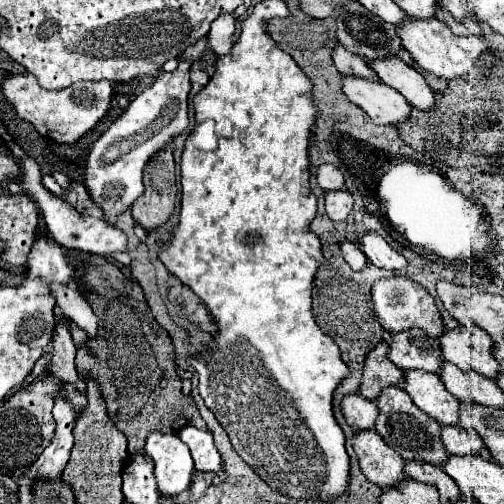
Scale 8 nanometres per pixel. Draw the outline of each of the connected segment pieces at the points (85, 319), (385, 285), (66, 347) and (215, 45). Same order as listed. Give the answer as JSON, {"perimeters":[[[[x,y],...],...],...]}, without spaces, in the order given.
{"perimeters":[[[[51,284],[51,292],[53,292],[55,300],[57,300],[55,312],[65,314],[79,328],[83,328],[87,332],[87,336],[95,336],[95,332],[97,332],[97,316],[93,314],[93,310],[85,302],[85,298],[79,294],[79,290],[75,286]]],[[[401,276],[383,278],[373,284],[371,294],[373,294],[375,312],[377,312],[377,318],[379,318],[379,324],[383,326],[383,330],[395,334],[395,332],[403,332],[409,328],[421,328],[431,338],[439,338],[445,332],[441,312],[437,310],[433,296],[421,284],[417,284],[409,278],[401,278]]],[[[57,320],[57,328],[53,334],[53,342],[51,342],[51,352],[53,352],[53,360],[49,364],[49,372],[53,376],[57,376],[61,382],[71,382],[71,384],[79,384],[79,376],[75,372],[73,360],[75,360],[75,344],[71,340],[71,334],[65,326],[63,320]]],[[[225,14],[225,16],[219,16],[213,24],[211,24],[211,30],[207,34],[207,44],[209,48],[217,54],[217,56],[223,56],[223,54],[229,54],[231,48],[233,48],[233,32],[235,32],[235,16],[233,14]]]]}

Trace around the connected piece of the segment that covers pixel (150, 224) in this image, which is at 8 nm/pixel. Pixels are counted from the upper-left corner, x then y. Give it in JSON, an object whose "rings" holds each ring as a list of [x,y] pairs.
{"rings":[[[169,146],[149,160],[143,182],[145,192],[133,202],[131,212],[135,222],[143,230],[155,232],[171,218],[175,210],[175,196],[177,196],[175,160]]]}

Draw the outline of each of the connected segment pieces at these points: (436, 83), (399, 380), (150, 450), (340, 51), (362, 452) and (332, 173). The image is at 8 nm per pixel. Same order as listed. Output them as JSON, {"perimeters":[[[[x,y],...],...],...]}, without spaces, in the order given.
{"perimeters":[[[[415,66],[415,69],[423,75],[427,84],[434,92],[439,93],[446,89],[448,84],[447,80],[438,78],[430,72],[423,70],[423,68],[419,68],[419,66]]],[[[381,342],[375,350],[371,350],[365,358],[363,380],[361,380],[361,394],[369,400],[375,400],[383,386],[403,386],[403,370],[399,370],[387,358],[387,342]]],[[[153,432],[147,438],[145,452],[155,462],[159,496],[171,498],[187,490],[193,472],[193,458],[189,448],[179,440],[179,436]]],[[[341,44],[333,50],[333,62],[335,62],[337,70],[339,70],[343,76],[351,74],[351,76],[357,76],[357,78],[361,78],[361,76],[363,76],[363,78],[371,78],[373,82],[377,80],[375,74],[373,74],[373,70],[371,70],[371,66],[367,66],[367,60],[363,60],[363,58],[357,56],[357,54],[347,52]]],[[[375,430],[355,432],[353,448],[359,456],[359,464],[369,482],[383,490],[395,488],[407,480],[405,460],[391,450]]],[[[321,164],[321,166],[317,168],[317,184],[319,184],[325,192],[329,192],[329,190],[339,190],[339,188],[343,188],[343,184],[345,184],[343,172],[341,172],[337,166],[333,166],[333,164]]]]}

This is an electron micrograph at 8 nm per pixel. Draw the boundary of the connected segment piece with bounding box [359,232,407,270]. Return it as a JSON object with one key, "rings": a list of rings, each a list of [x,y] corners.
{"rings":[[[369,232],[359,240],[359,248],[365,252],[371,264],[385,270],[403,270],[407,268],[405,256],[395,252],[377,232]]]}

